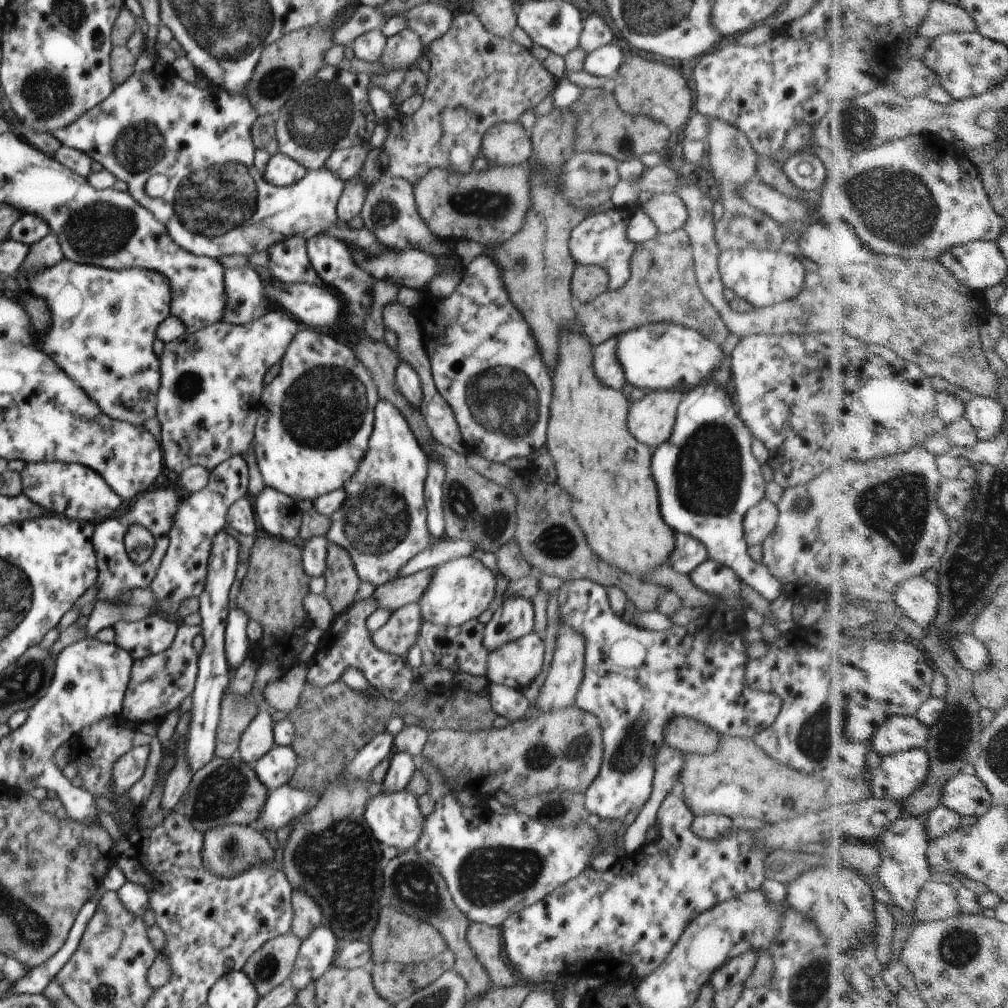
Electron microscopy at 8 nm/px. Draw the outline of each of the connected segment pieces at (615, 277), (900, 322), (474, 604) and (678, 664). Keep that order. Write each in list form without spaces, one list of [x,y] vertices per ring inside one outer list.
[[[617,209],[590,215],[572,229],[569,238],[569,249],[576,264],[602,265],[608,271],[610,291],[621,289],[631,275],[631,258],[637,247],[627,235],[631,216],[632,211]]]
[[[681,175],[683,184],[676,194],[684,201],[689,217],[685,224],[695,262],[695,277],[706,300],[719,312],[721,319],[730,333],[740,338],[764,334],[782,333],[820,333],[848,332],[867,343],[880,343],[892,347],[900,356],[919,364],[930,376],[940,375],[953,382],[961,389],[967,389],[972,394],[996,399],[1001,389],[996,372],[990,369],[986,348],[982,348],[982,328],[991,316],[984,312],[986,300],[981,291],[973,290],[958,278],[941,260],[907,259],[884,253],[874,253],[865,262],[848,264],[828,264],[812,268],[813,281],[806,285],[802,294],[789,301],[770,305],[768,308],[754,309],[751,314],[738,313],[729,308],[722,292],[719,271],[719,246],[715,241],[716,218],[712,214],[714,201],[708,198],[702,190],[692,184],[686,176]]]
[[[477,554],[460,557],[435,567],[435,571],[418,604],[424,621],[435,625],[458,626],[477,619],[494,598],[496,588],[495,574],[486,568]]]
[[[710,558],[696,566],[696,568],[693,571],[690,571],[688,575],[694,586],[705,590],[709,594],[718,594],[719,603],[711,607],[702,608],[703,613],[689,622],[689,624],[686,624],[685,626],[674,625],[665,631],[651,631],[649,629],[644,629],[631,623],[624,622],[624,620],[622,620],[622,616],[618,616],[618,614],[611,609],[607,595],[607,588],[596,584],[594,581],[588,579],[565,581],[558,589],[559,612],[564,622],[568,623],[571,627],[574,627],[575,631],[578,631],[585,638],[585,667],[583,682],[582,686],[577,690],[575,704],[578,708],[588,711],[594,714],[596,718],[599,718],[599,723],[601,724],[603,732],[602,764],[598,776],[596,776],[592,781],[592,784],[590,784],[590,786],[584,791],[585,807],[589,810],[590,814],[592,814],[593,819],[623,820],[630,810],[634,810],[634,808],[641,810],[643,804],[651,795],[653,789],[653,778],[655,775],[654,758],[659,748],[665,742],[665,728],[672,718],[688,717],[708,725],[716,732],[719,732],[722,736],[752,739],[753,736],[756,736],[759,732],[762,732],[769,726],[772,726],[772,723],[776,720],[776,716],[780,714],[782,700],[778,700],[774,694],[766,694],[766,692],[760,692],[758,689],[750,688],[750,686],[744,682],[744,676],[750,658],[746,652],[748,643],[743,641],[743,634],[746,629],[746,625],[741,605],[743,604],[743,592],[745,589],[741,578],[732,570],[732,568],[724,566],[717,560],[712,560]]]

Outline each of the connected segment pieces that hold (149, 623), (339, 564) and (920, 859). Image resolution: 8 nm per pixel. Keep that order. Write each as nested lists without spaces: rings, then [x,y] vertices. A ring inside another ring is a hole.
[[[153,615],[131,623],[117,622],[112,628],[116,631],[116,644],[129,652],[134,660],[164,652],[170,648],[177,633],[177,624]]]
[[[328,542],[324,578],[324,595],[329,600],[333,613],[338,616],[349,610],[362,580],[355,571],[349,552],[340,545]]]
[[[931,814],[908,815],[897,820],[896,824],[882,837],[880,851],[883,862],[880,868],[881,881],[890,889],[894,902],[902,909],[915,914],[918,895],[931,878],[934,877],[929,848],[933,838],[929,831]]]

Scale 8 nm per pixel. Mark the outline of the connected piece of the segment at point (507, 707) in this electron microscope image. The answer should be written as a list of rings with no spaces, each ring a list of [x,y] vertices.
[[[488,682],[486,692],[482,694],[488,696],[493,710],[498,714],[500,722],[514,722],[521,716],[524,718],[530,702],[524,697],[522,690]]]

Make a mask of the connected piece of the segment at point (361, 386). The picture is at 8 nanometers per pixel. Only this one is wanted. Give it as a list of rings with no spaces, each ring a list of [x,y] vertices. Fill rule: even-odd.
[[[300,327],[299,331],[294,335],[292,342],[288,345],[285,355],[282,357],[279,374],[263,388],[261,399],[258,402],[260,418],[258,418],[255,424],[253,445],[255,459],[263,476],[264,486],[275,488],[295,500],[311,501],[315,501],[319,496],[343,488],[350,480],[350,477],[356,472],[358,464],[362,462],[362,458],[366,454],[369,438],[373,431],[375,419],[374,407],[378,401],[377,388],[370,376],[369,370],[357,359],[357,355],[346,341],[343,341],[343,339],[336,340],[332,336],[326,336],[326,334],[318,334],[316,330],[310,332],[308,327]]]

